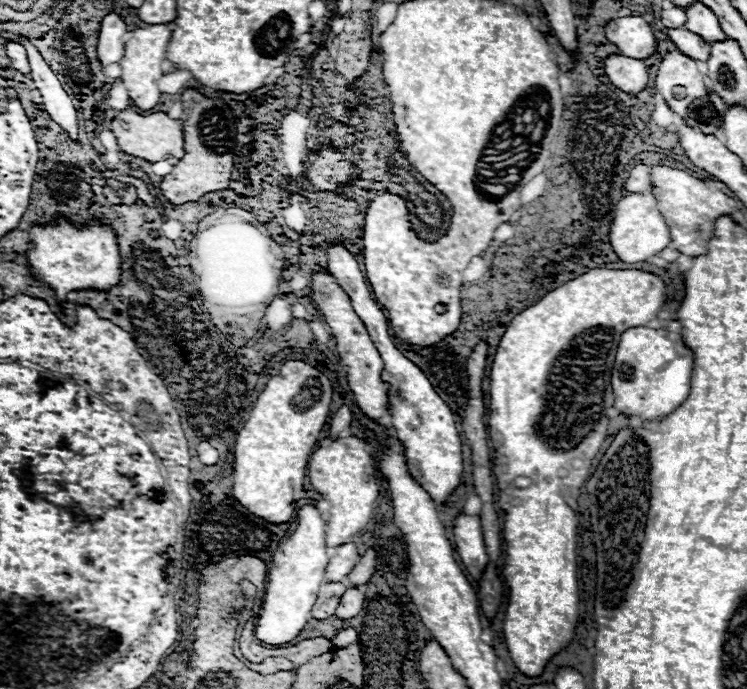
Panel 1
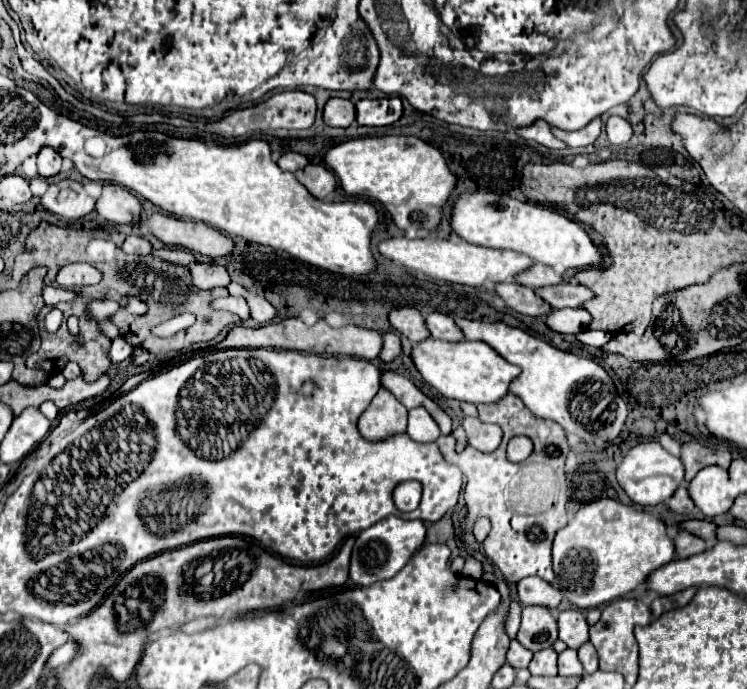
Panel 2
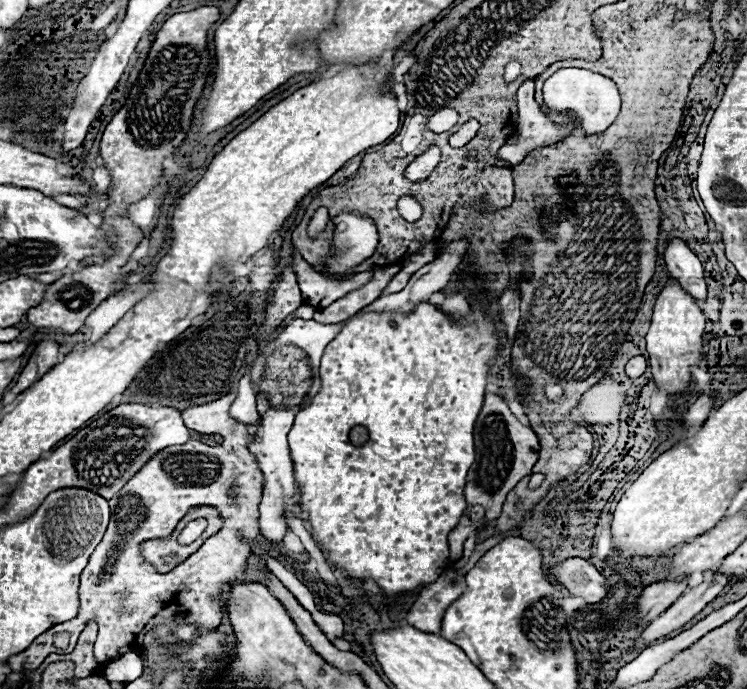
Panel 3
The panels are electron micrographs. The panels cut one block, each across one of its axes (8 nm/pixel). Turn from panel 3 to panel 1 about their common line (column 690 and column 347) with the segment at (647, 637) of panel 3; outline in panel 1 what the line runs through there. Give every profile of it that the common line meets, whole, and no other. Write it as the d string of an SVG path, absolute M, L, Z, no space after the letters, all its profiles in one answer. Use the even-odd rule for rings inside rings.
M350 586L350 588L346 588L344 596L340 598L340 604L336 608L336 616L342 620L354 618L362 610L362 604L364 604L364 592L360 588Z

